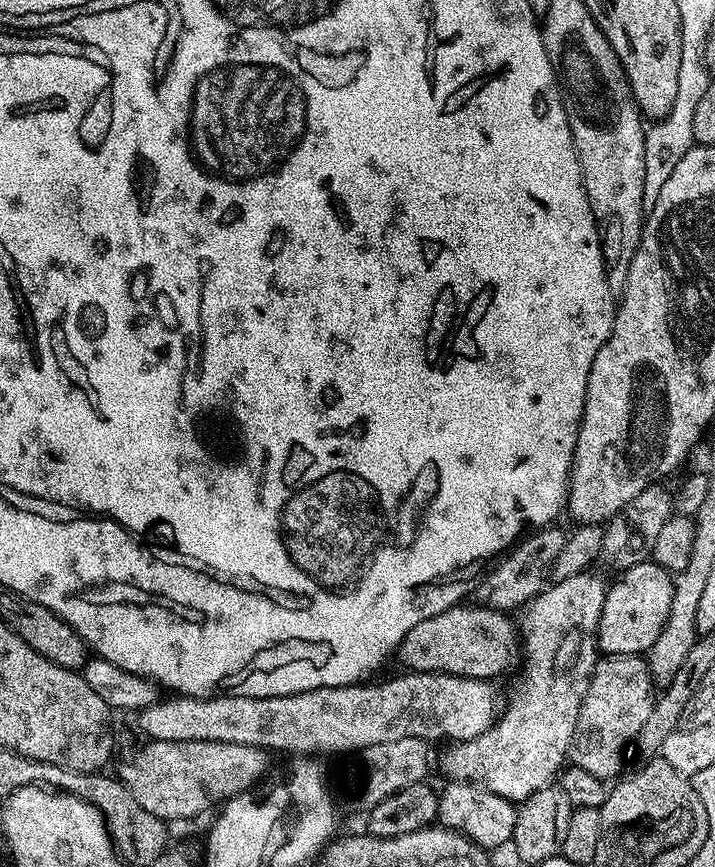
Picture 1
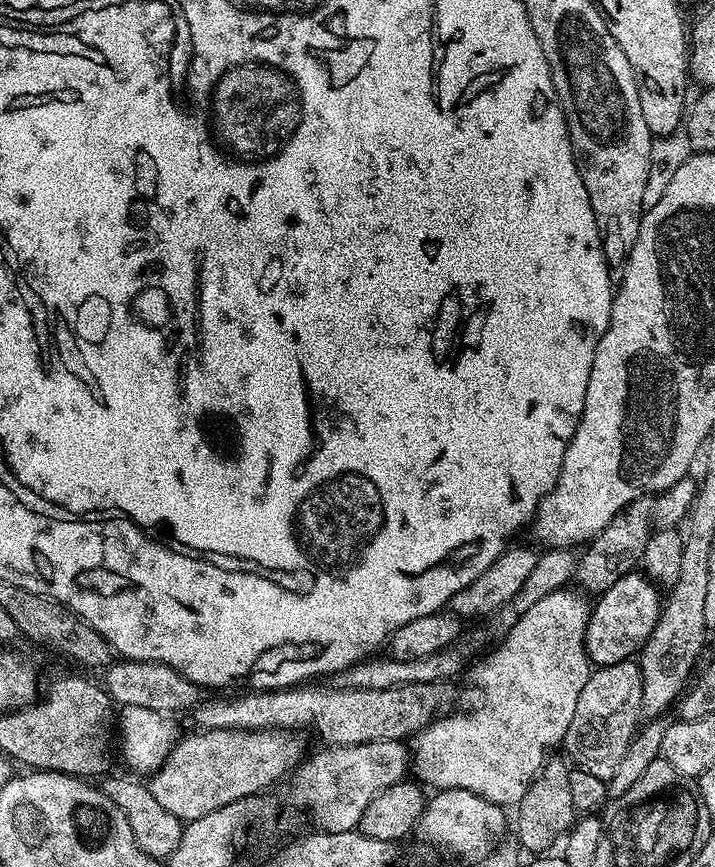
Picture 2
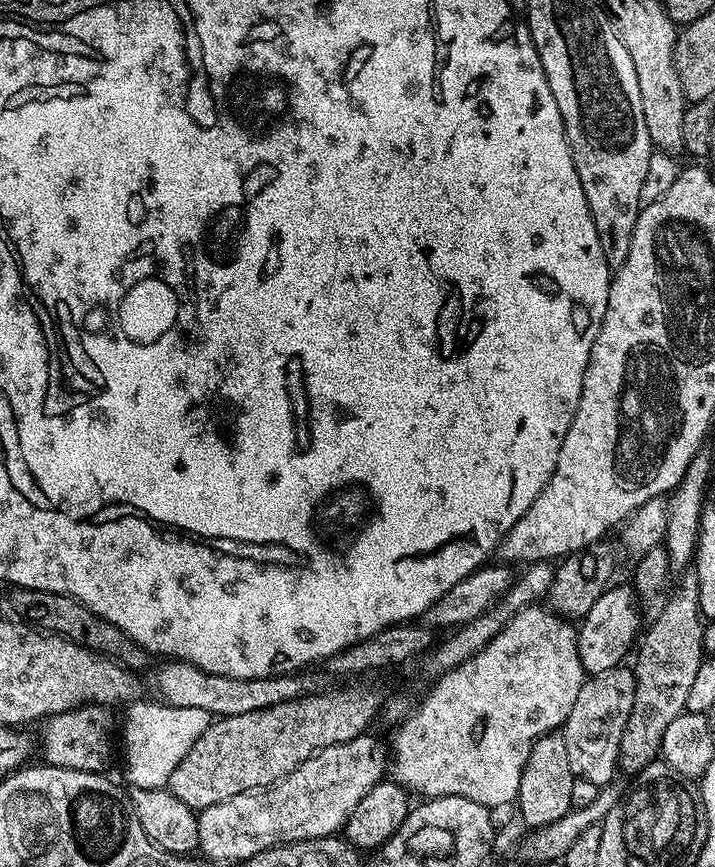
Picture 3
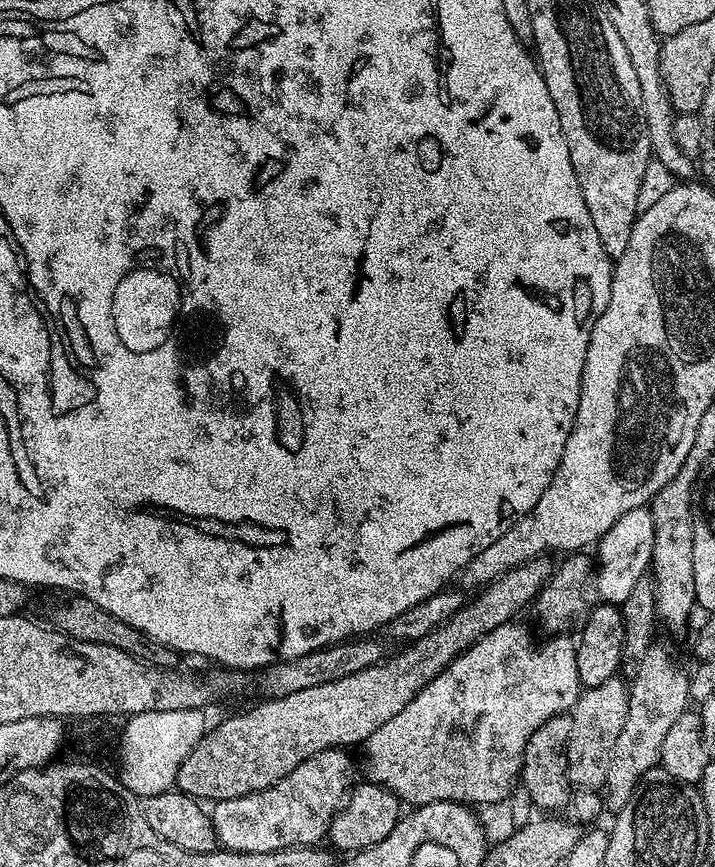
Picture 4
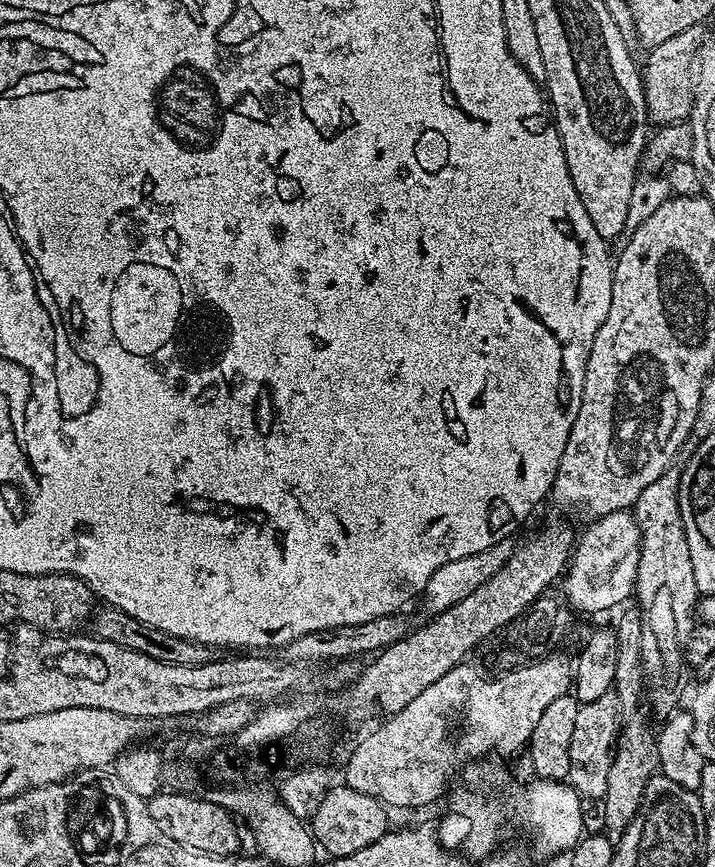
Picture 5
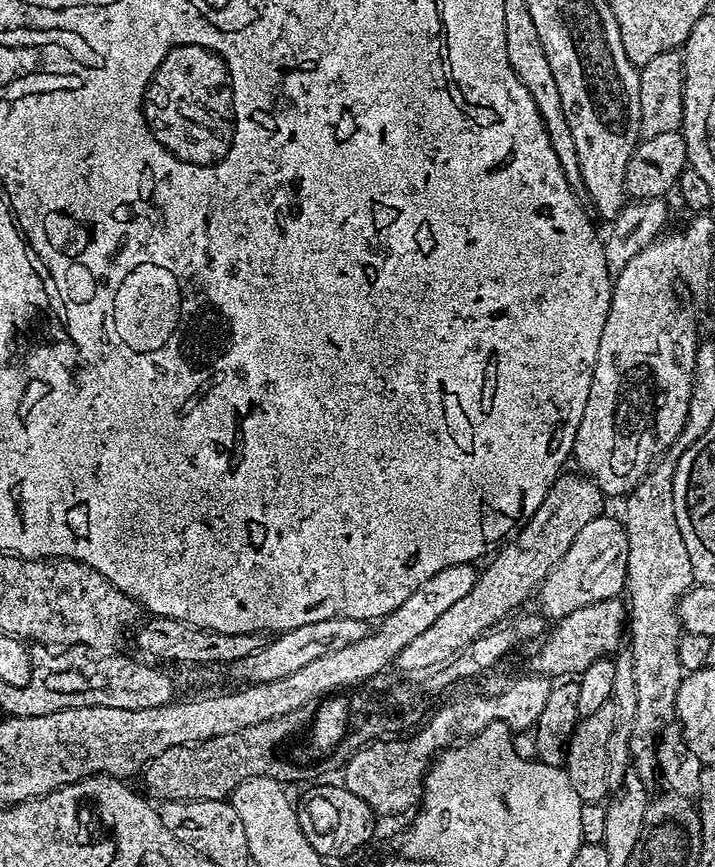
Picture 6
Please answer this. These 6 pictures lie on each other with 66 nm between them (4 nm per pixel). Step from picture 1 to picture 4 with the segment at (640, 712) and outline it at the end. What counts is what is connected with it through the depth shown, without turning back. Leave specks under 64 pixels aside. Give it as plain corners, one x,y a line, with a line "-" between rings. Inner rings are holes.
619,675
606,678
602,686
584,688
576,699
570,713
572,733
568,743
568,778
577,789
604,788
606,770
610,770
610,754
614,751
614,742
622,726
626,726
628,713
629,685
620,681

